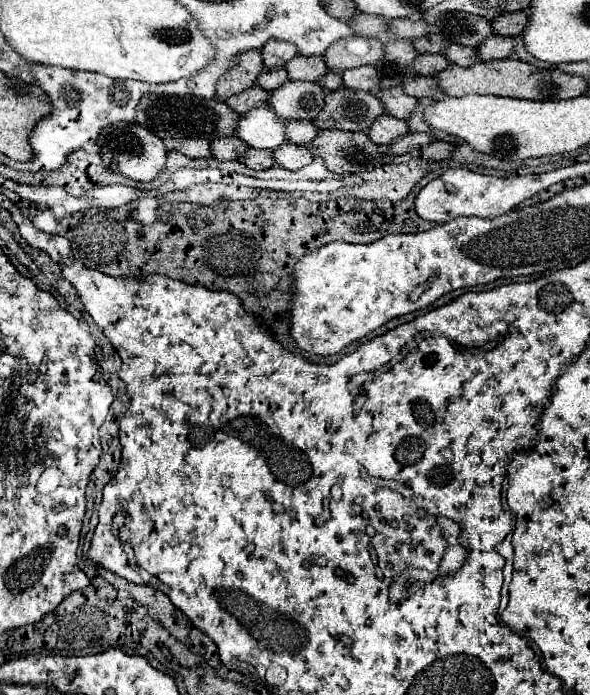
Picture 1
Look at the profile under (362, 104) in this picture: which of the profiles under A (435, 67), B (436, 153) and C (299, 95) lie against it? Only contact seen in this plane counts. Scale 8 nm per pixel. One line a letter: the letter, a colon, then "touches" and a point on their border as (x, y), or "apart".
A: apart
B: apart
C: touches (322, 108)

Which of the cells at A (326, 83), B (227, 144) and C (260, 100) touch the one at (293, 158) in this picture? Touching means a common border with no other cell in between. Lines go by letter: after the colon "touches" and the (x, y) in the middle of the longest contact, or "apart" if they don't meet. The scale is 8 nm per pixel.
A: apart
B: apart
C: apart

